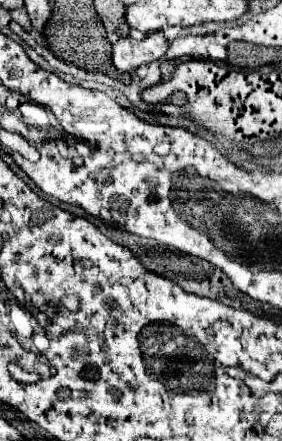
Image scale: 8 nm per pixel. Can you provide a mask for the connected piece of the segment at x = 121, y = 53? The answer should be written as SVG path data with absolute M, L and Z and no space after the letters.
M162 32L146 34L144 40L134 40L132 36L120 38L114 44L112 62L118 72L134 72L138 66L160 60L168 50L168 40Z

